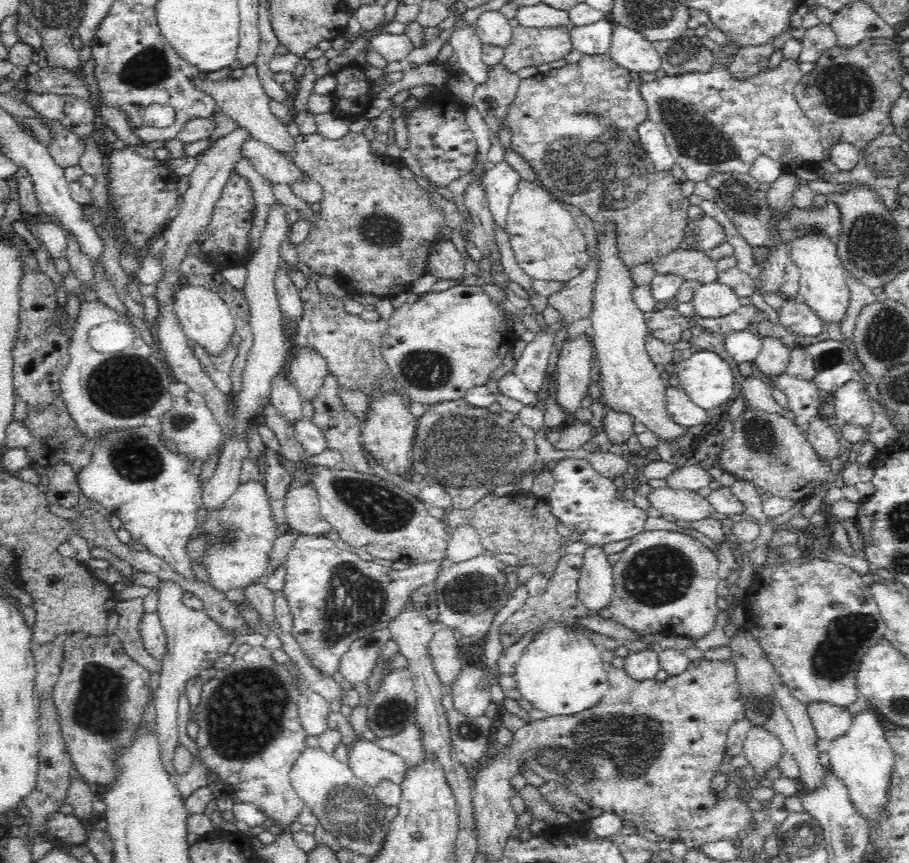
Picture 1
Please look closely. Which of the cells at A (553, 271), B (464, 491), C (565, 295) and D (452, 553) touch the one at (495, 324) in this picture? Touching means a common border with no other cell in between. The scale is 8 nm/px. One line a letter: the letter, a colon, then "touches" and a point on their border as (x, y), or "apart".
A: apart
B: touches (446, 400)
C: apart
D: apart

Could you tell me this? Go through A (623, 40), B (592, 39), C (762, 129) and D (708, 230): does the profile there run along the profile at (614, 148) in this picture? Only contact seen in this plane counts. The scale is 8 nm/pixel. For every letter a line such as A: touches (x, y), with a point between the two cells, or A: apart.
A: touches (617, 64)
B: touches (596, 56)
C: touches (644, 101)
D: touches (682, 234)

